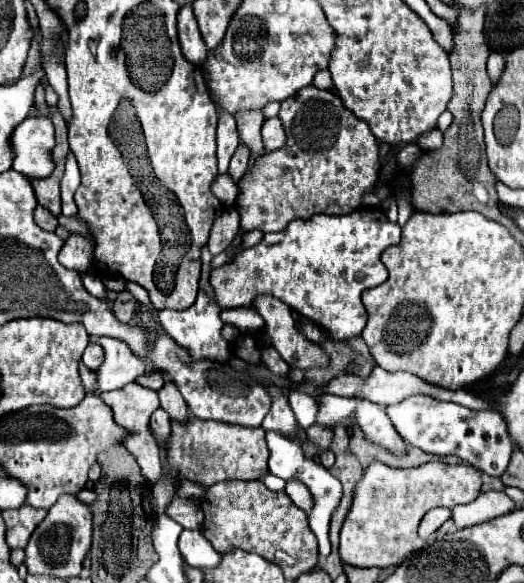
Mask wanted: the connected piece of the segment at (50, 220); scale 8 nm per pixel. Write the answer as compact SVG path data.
M36 207L36 211L34 211L34 221L42 227L42 229L48 229L48 231L54 231L56 229L56 225L58 225L58 221L56 221L56 217L46 209L46 207Z

